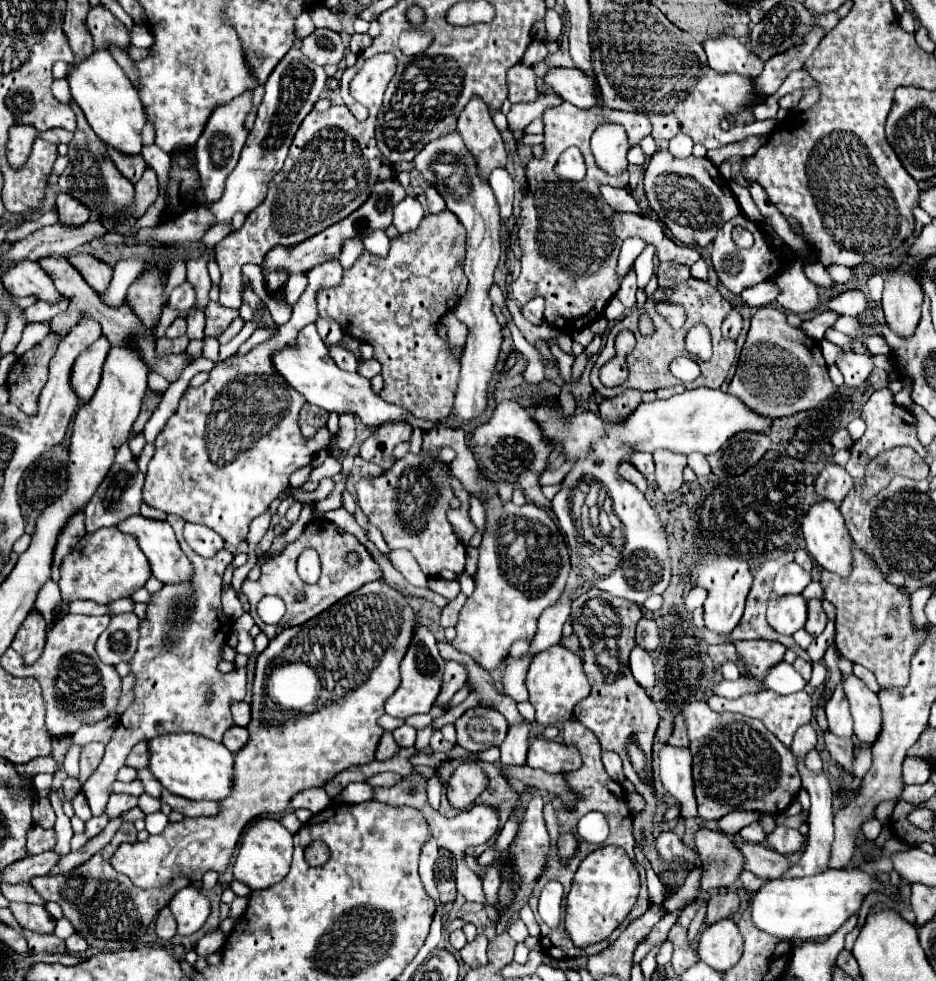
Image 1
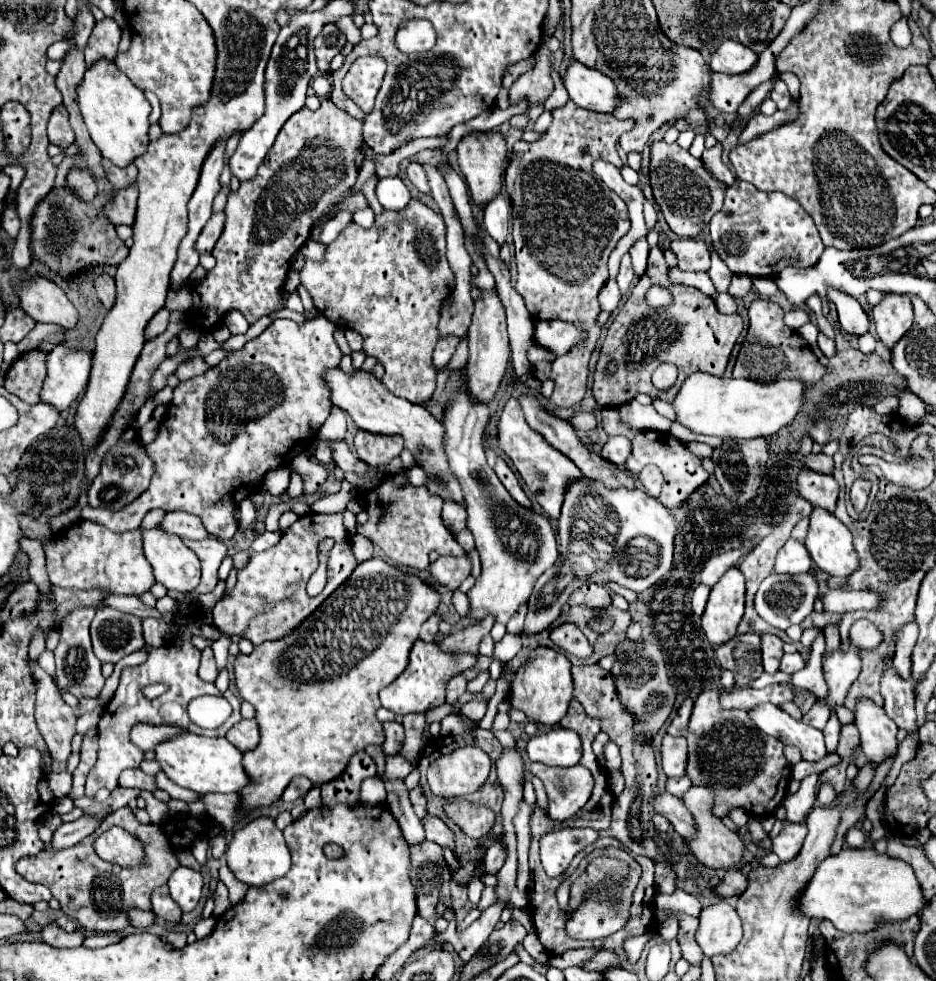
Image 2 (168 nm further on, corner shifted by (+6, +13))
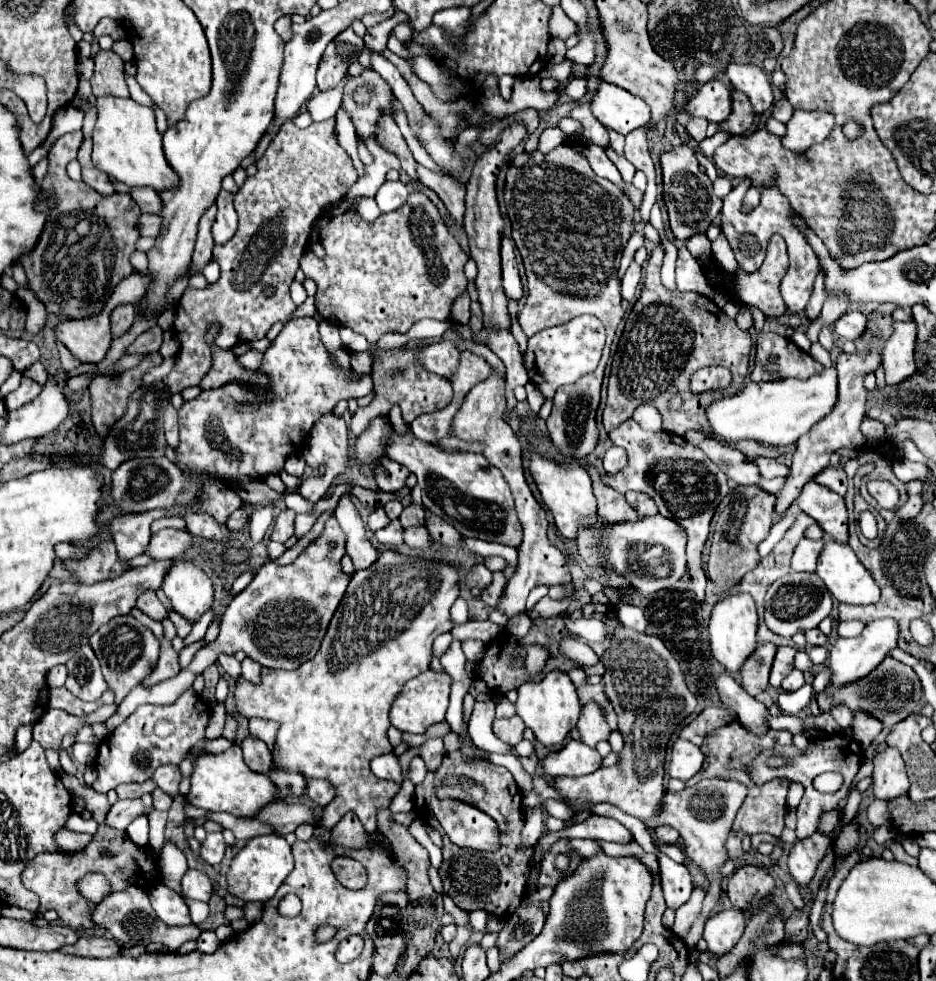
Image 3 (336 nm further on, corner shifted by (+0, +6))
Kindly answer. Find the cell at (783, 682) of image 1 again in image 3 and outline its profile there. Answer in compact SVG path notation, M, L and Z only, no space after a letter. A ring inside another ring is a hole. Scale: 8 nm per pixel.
M834 704L830 708L830 714L838 722L840 728L850 728L852 726L852 710L846 704Z

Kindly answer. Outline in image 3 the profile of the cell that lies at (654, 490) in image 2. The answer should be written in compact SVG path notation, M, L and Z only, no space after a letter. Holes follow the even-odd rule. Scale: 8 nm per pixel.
M628 492L626 494L626 500L636 508L636 512L638 512L638 516L646 516L646 514L658 514L658 506L656 506L656 502L648 496L648 494L644 494L644 492Z

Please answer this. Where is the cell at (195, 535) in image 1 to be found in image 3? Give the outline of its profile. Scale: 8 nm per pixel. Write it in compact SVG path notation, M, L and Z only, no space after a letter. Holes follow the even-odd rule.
M164 528L150 538L146 552L154 560L170 560L190 552L194 546L196 546L196 538L188 530Z

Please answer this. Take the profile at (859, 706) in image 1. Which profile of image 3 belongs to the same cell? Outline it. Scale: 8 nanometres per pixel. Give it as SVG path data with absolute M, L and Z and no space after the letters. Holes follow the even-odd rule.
M886 746L874 756L874 774L872 788L874 796L880 800L892 800L908 792L908 776L904 760L896 746Z

